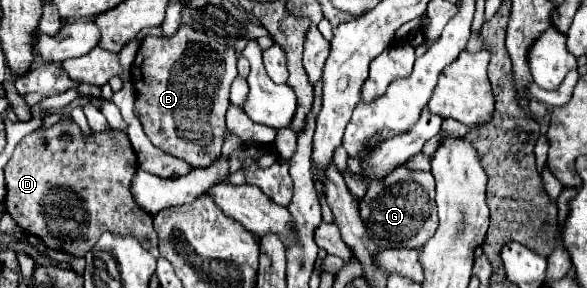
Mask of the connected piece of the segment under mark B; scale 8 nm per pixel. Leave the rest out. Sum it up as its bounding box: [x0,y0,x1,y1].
[131,26,235,168]

